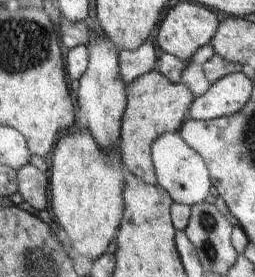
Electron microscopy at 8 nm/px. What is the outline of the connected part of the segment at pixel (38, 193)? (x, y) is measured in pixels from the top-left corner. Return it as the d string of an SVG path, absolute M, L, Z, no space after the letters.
M27 163L17 171L17 193L33 209L45 211L47 187L49 187L49 181L45 179L45 173L41 173L37 167Z

